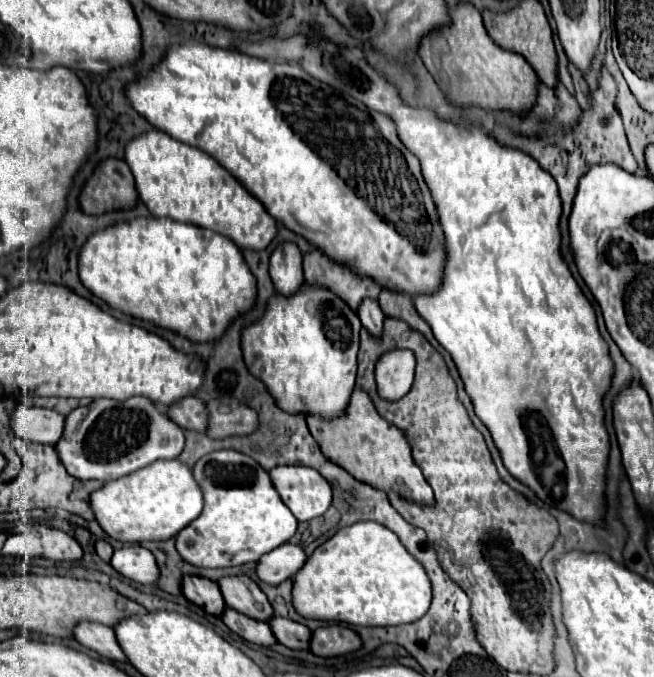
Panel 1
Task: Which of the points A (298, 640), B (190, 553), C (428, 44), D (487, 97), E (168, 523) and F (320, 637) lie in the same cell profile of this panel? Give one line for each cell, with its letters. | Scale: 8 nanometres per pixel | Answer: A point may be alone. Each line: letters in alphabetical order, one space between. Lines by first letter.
A
B
C D
E
F

